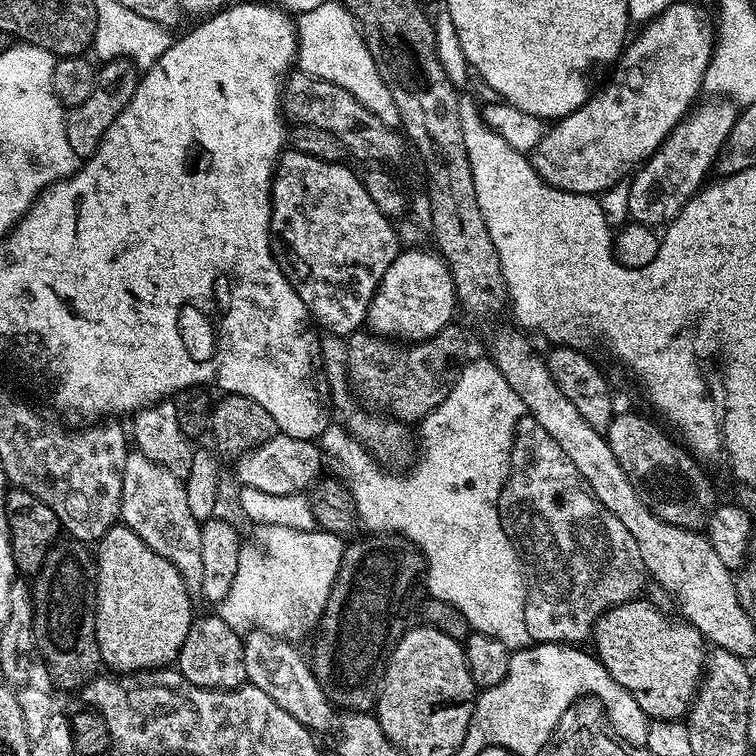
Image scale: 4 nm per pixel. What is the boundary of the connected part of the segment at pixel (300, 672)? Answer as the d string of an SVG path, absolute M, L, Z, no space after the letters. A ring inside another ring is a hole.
M252 631L243 637L244 653L246 654L247 683L251 687L262 690L286 710L302 726L306 726L313 733L328 732L337 727L338 712L326 698L322 686L318 686L316 675L312 673L311 663L299 652L295 643L281 640L269 633Z

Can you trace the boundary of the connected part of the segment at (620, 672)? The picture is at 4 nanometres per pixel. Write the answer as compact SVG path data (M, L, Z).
M644 600L616 604L596 619L590 637L596 643L594 655L652 720L680 720L687 717L702 678L706 641L694 625L667 620L657 605Z

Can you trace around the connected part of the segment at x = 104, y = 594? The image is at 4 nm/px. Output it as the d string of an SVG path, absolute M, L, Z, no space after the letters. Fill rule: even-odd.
M117 526L109 530L94 548L96 565L96 637L100 662L105 669L116 674L135 674L160 670L163 664L175 665L180 658L182 642L190 634L194 619L192 600L182 574L162 554L154 554L134 530Z

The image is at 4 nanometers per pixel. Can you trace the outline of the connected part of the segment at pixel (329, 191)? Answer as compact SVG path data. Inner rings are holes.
M281 151L276 171L272 173L272 213L268 227L274 258L298 298L306 302L309 316L321 329L324 327L341 338L361 331L382 274L386 274L390 262L394 262L402 250L393 221L377 206L374 198L370 198L363 179L346 165L344 162L331 164L301 152Z

